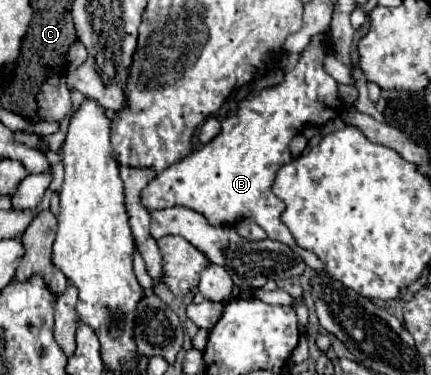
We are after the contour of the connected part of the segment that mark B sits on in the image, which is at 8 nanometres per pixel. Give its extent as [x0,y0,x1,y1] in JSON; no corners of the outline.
[142,36,342,274]

